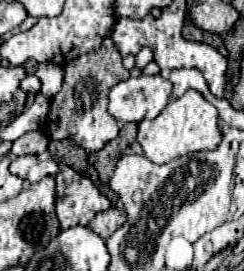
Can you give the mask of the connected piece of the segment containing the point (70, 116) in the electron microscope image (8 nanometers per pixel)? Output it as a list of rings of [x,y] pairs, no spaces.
[[[103,39],[97,51],[83,53],[65,65],[65,79],[61,91],[51,99],[51,111],[43,121],[43,131],[49,139],[71,139],[87,151],[99,151],[117,137],[117,121],[107,113],[107,93],[119,81],[129,79],[129,71],[121,63],[121,55],[111,43]]]

